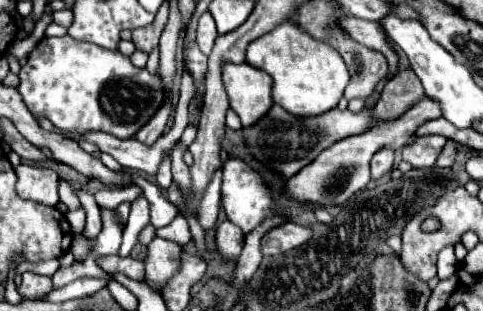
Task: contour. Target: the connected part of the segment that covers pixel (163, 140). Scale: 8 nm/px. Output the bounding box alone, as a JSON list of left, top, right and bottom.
[70,101,188,175]

